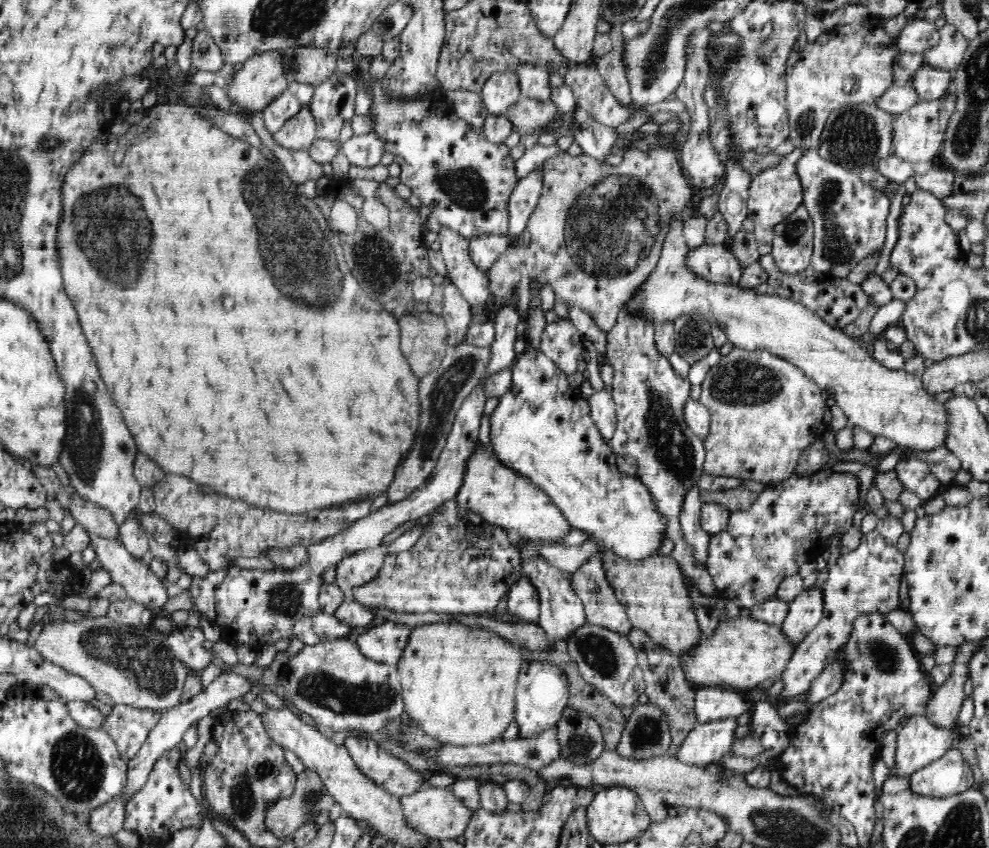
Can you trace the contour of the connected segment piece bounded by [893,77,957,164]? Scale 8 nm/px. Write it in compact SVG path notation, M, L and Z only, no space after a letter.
M952 78L951 86L942 99L919 100L902 114L899 114L893 122L893 145L894 155L908 164L918 163L923 160L932 160L940 154L943 140L945 140L946 129L953 115L956 112L956 87L955 79Z

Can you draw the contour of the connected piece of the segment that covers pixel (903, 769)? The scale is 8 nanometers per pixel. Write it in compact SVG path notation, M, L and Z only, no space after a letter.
M925 715L909 717L897 729L895 766L889 775L903 777L929 766L955 748L956 739L952 729L932 724Z

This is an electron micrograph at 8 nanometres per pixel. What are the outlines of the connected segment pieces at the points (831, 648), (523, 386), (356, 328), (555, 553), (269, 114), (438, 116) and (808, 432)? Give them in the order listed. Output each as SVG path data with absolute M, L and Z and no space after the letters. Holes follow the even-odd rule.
M878 531L863 534L856 550L838 558L828 571L828 577L821 588L824 599L823 617L820 623L806 635L804 642L795 648L795 655L784 668L780 680L784 689L776 696L779 702L801 694L807 694L812 682L822 674L841 645L849 640L853 622L857 617L880 613L886 618L892 611L901 608L898 590L905 572L903 553L890 545Z
M526 349L517 356L510 369L512 380L508 392L498 397L497 407L489 416L491 446L501 463L529 478L547 493L570 526L579 528L584 535L602 538L603 546L622 559L635 562L658 555L660 542L666 540L666 517L656 508L643 481L630 480L630 476L618 470L617 455L594 425L589 401L582 399L578 390L572 390L564 372L539 349Z
M166 103L154 105L153 107L146 109L141 121L130 126L124 136L108 136L108 134L111 133L108 132L105 133L104 136L100 136L100 140L96 140L96 144L92 144L92 148L88 148L88 152L83 153L79 162L76 162L76 165L73 165L72 168L69 169L69 172L64 178L64 188L61 188L60 190L62 215L59 222L58 235L56 236L56 244L58 244L60 273L64 283L64 290L68 292L68 298L74 302L73 305L74 308L76 308L76 312L78 312L82 330L84 330L88 342L90 342L90 348L92 348L94 356L96 356L96 362L98 362L102 380L104 380L104 384L106 384L110 396L116 400L116 406L122 410L124 422L128 424L128 428L130 428L130 432L132 432L132 436L134 436L134 440L136 440L136 448L139 452L148 454L150 460L156 460L156 462L162 466L164 472L174 472L174 474L180 474L180 476L190 476L190 478L198 482L198 484L214 486L214 490L218 490L218 492L222 492L222 494L226 494L226 496L230 496L230 498L240 498L240 500L243 500L245 503L254 504L254 507L260 506L260 508L264 508L265 510L286 512L290 515L299 515L302 514L302 512L308 512L308 510L314 510L314 508L330 508L330 506L346 504L346 502L350 502L350 500L360 500L360 498L366 498L366 496L372 498L372 496L378 496L380 492L388 490L388 486L390 486L392 480L394 480L394 470L396 470L396 466L400 464L400 460L404 458L404 454L408 454L408 450L412 448L414 436L416 436L416 432L418 432L418 424L420 424L418 384L420 378L416 377L415 373L412 372L406 357L404 357L403 352L401 351L400 327L398 321L396 321L396 317L392 313L389 313L383 306L380 306L376 300L368 298L368 294L360 288L360 284L356 282L356 278L350 274L350 270L348 270L348 266L346 266L346 260L344 260L344 256L342 256L340 242L338 242L338 238L336 238L339 233L330 228L328 221L324 218L321 208L316 205L317 200L309 199L299 192L298 186L300 184L290 180L288 175L286 175L286 172L284 172L284 167L282 167L282 164L280 164L276 158L273 161L269 160L266 155L263 155L258 149L250 146L244 140L239 140L239 138L223 132L216 123L211 120L208 121L208 118L204 118L196 108L188 107L184 104L176 103L174 105ZM176 174L184 176L184 178L182 178L182 180L170 178L170 176L176 176ZM240 180L242 180L244 200L248 202L250 210L252 210L254 216L256 216L258 234L252 234L252 232L250 232L250 234L242 234L242 232L246 232L246 228L242 228L242 226L244 226L244 224L250 226L250 222L248 222L248 218L246 218L246 222L244 222L244 214L238 214L238 208L242 210L242 206L246 206L246 204L240 202ZM104 182L106 182L106 184L112 184L112 186L102 188ZM102 276L106 276L106 278L110 278L110 280L114 280L114 282L118 282L118 284L128 284L128 282L134 282L134 280L136 280L136 282L130 284L130 286L116 286L114 292L108 292L108 282L106 282L106 278L102 278Z
M584 538L580 546L546 545L539 548L539 554L549 565L572 573L584 564L588 556L600 554L600 551L594 542L584 541Z
M288 90L282 92L262 110L265 127L272 135L278 133L282 125L300 110L300 106L301 102L295 94Z
M363 65L355 72L360 90L373 94L370 118L373 119L374 134L384 145L386 153L394 154L395 162L402 167L399 178L402 184L410 186L422 201L422 206L431 210L442 227L459 232L471 239L482 235L504 236L509 226L509 198L517 185L515 162L510 148L504 144L488 141L483 132L477 134L461 119L453 104L444 97L441 88L432 93L414 98L394 98L382 88L382 79L371 80L370 73Z
M733 348L708 371L701 384L702 404L710 411L711 424L703 440L706 456L704 472L763 484L788 479L796 470L802 451L822 438L832 420L830 404L822 398L822 389L803 370L770 351Z

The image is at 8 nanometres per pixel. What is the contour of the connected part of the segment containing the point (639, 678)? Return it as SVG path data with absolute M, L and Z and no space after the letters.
M587 623L570 635L568 640L564 642L564 646L568 650L568 655L572 656L572 659L576 662L580 675L584 680L594 686L620 710L632 705L634 706L638 703L640 695L645 693L646 684L643 678L643 672L638 665L636 650L632 647L627 636Z

